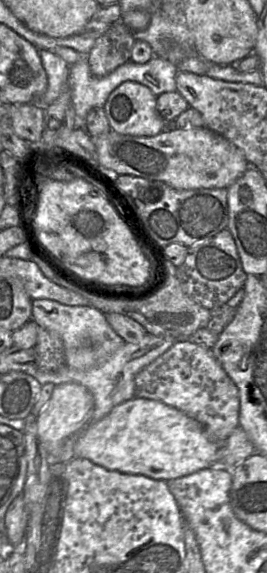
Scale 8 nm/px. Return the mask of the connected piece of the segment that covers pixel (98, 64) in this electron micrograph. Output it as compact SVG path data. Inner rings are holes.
M121 20L113 23L87 55L92 74L103 78L128 62L135 42L133 32Z

